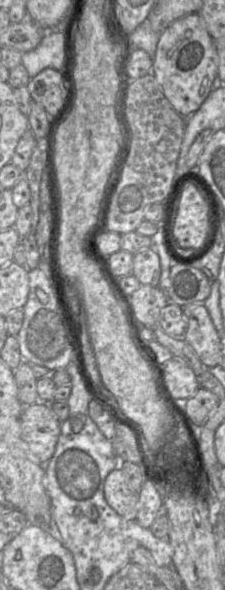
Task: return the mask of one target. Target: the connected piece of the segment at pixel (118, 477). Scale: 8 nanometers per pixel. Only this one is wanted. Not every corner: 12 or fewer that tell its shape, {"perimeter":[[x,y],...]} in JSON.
{"perimeter":[[121,469],[104,482],[104,496],[126,520],[136,520],[138,494]]}

